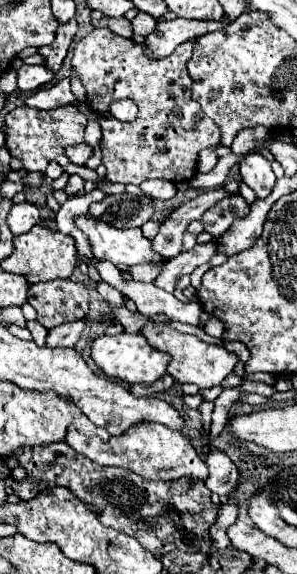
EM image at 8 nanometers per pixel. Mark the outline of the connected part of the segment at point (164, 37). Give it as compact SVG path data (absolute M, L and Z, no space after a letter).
M177 18L177 20L159 20L157 28L145 36L145 56L159 60L167 58L179 44L197 38L207 32L223 30L227 26L227 20L219 22L197 22L197 20L187 20L187 18Z

